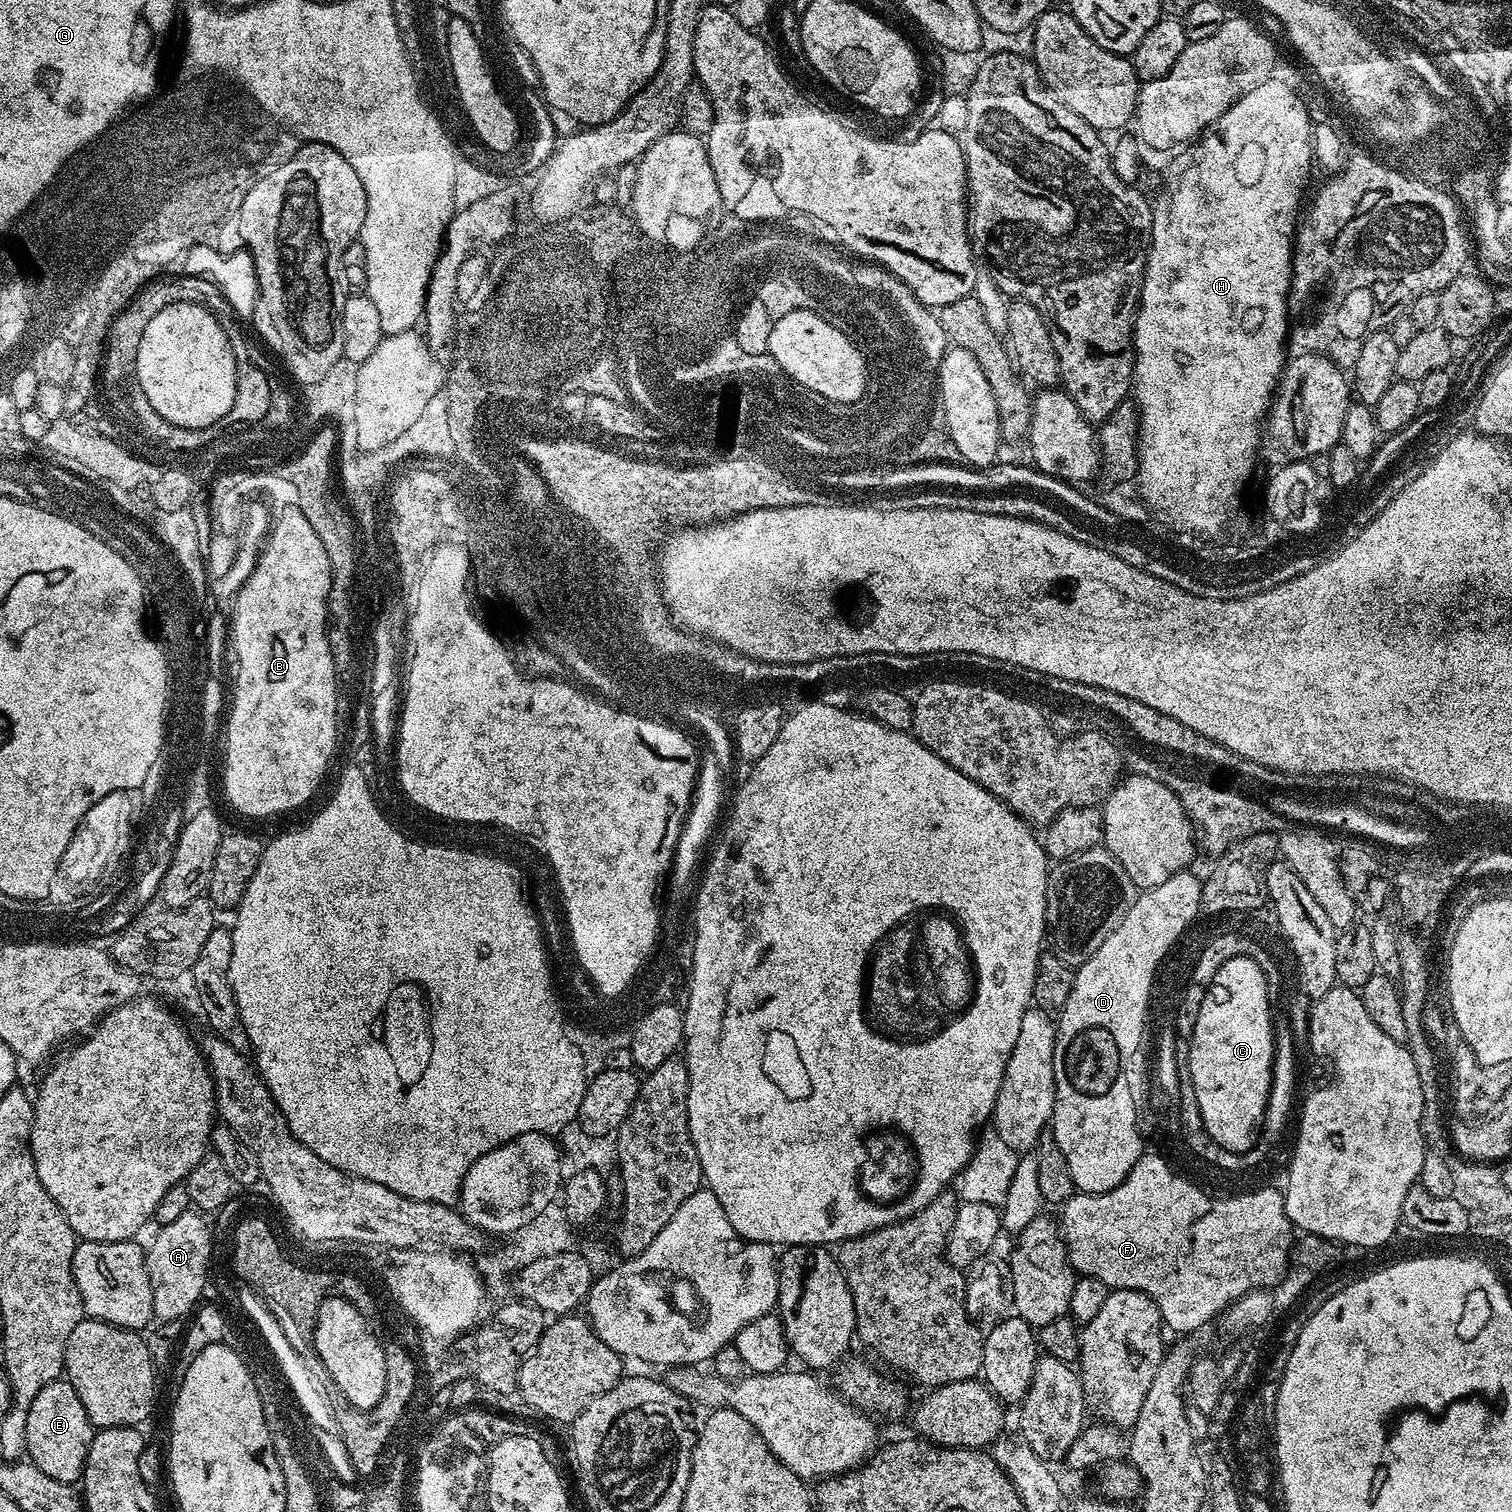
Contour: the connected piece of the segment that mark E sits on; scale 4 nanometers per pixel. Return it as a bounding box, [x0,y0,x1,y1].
[26,1378,94,1485]

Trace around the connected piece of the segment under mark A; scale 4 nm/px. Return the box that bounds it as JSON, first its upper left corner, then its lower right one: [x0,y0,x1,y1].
[147,1210,214,1321]

